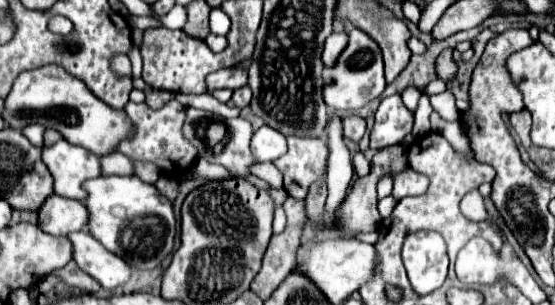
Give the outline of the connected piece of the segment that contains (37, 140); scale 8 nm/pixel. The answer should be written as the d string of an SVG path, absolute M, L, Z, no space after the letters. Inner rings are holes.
M34 123L34 125L26 127L26 129L22 129L22 135L24 135L26 139L30 139L30 143L36 145L36 147L40 147L40 145L44 143L44 139L42 139L44 127L38 127L38 123Z

